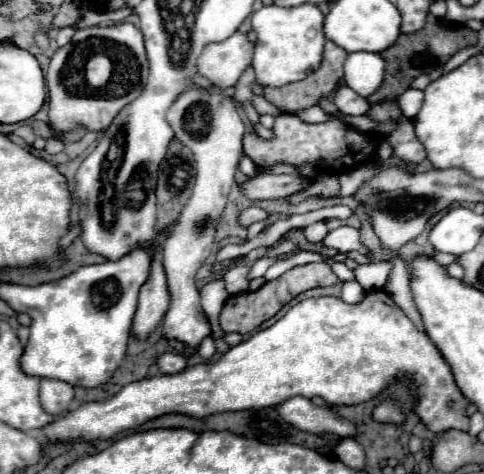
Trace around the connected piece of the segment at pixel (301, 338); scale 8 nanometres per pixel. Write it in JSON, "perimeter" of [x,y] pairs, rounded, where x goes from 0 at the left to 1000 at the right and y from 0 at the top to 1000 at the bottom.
{"perimeter":[[[793,612],[760,616],[756,629],[731,646],[707,637],[702,629],[632,629],[607,641],[558,692],[537,696],[517,713],[500,717],[496,726],[479,730],[450,759],[393,772],[368,789],[335,789],[298,797],[289,806],[273,806],[219,848],[174,848],[83,907],[99,932],[190,932],[227,928],[248,911],[281,907],[285,899],[339,873],[384,873],[401,882],[426,882],[450,869],[558,861],[562,852],[587,848],[607,835],[661,835],[678,857],[727,857],[781,835],[793,819],[818,810],[839,793],[851,793],[864,810],[868,852],[860,869],[893,911],[917,911],[930,903],[955,911],[967,907],[967,882],[959,878],[967,848],[942,819],[926,768],[917,764],[893,717],[876,700],[860,696],[860,688]]]}

